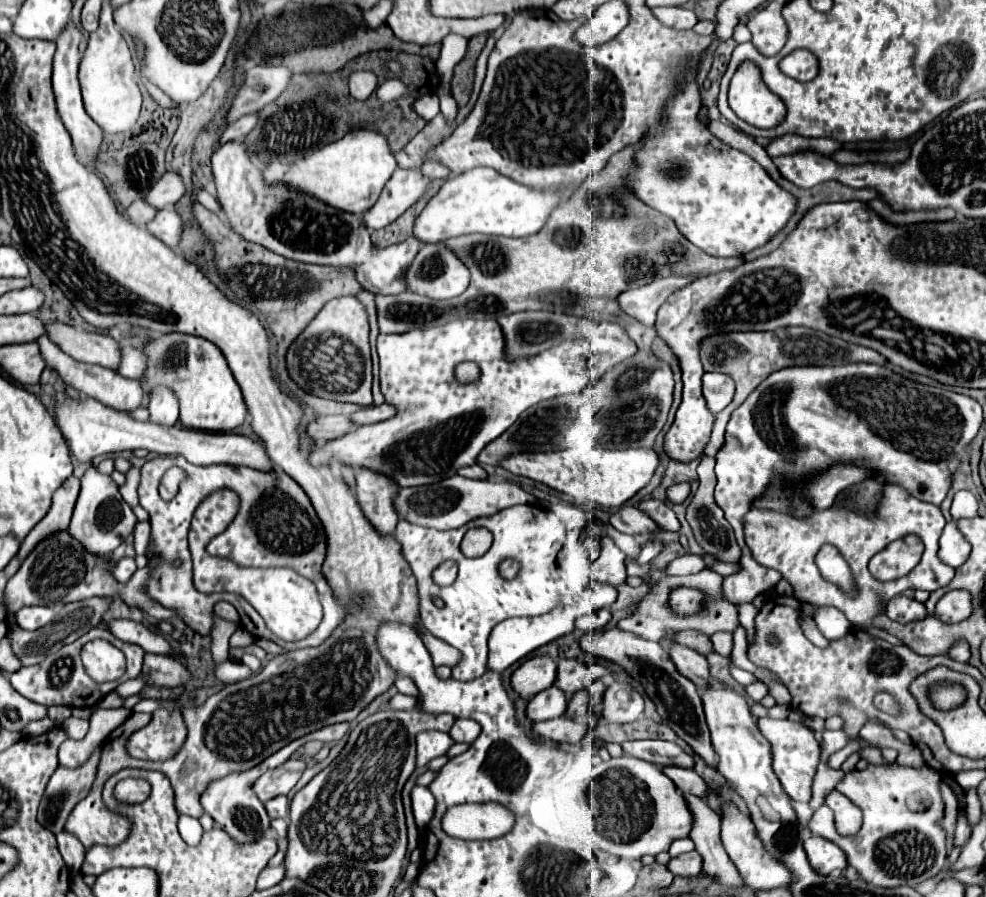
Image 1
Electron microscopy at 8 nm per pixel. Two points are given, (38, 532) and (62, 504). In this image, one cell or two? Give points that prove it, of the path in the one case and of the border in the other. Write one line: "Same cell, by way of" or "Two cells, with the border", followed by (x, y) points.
Same cell, by way of (51, 518)

